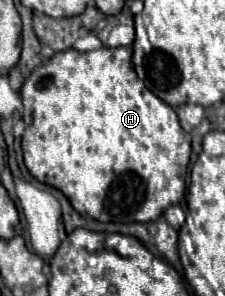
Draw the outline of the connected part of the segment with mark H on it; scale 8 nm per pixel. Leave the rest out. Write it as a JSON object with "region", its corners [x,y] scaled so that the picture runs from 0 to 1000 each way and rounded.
{"region":[[[440,159],[387,179],[360,179],[342,166],[289,166],[244,179],[227,199],[209,199],[200,213],[182,213],[173,226],[156,226],[138,240],[138,253],[111,267],[102,294],[93,294],[93,334],[102,334],[102,409],[111,409],[111,456],[102,456],[102,530],[111,530],[111,557],[129,571],[129,584],[164,605],[191,611],[209,625],[236,625],[244,639],[262,639],[307,686],[333,699],[333,713],[351,713],[369,733],[404,733],[431,747],[520,747],[520,753],[591,753],[591,747],[689,747],[751,693],[760,693],[760,666],[742,645],[742,591],[822,591],[831,584],[831,557],[840,557],[840,530],[849,530],[849,476],[840,456],[804,436],[787,382],[724,348],[698,321],[680,321],[627,267],[609,267],[600,240],[591,240],[591,213],[582,213],[582,159]]]}

